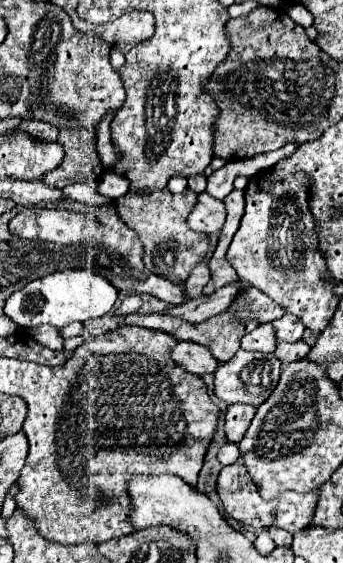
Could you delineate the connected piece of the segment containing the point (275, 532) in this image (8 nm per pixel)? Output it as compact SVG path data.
M270 527L268 533L270 533L270 537L274 539L276 545L280 545L280 547L290 547L292 545L292 533L288 533L280 527Z

